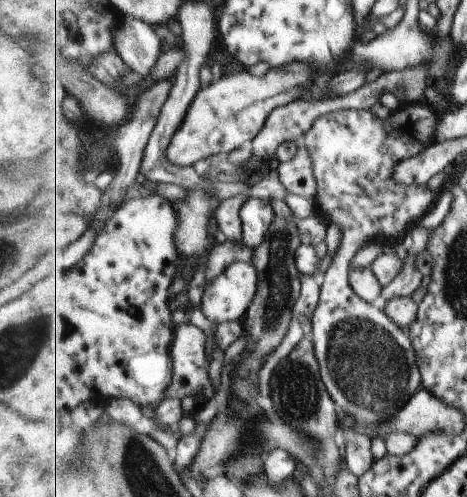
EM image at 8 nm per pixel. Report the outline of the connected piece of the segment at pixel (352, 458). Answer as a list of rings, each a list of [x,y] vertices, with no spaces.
[[[345,430],[345,452],[343,465],[357,477],[363,477],[375,462],[372,452],[372,438],[357,432],[357,430]]]

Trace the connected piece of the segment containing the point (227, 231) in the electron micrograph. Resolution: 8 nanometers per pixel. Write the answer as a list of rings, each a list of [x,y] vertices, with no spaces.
[[[238,194],[233,198],[221,200],[221,204],[219,204],[217,212],[215,212],[215,221],[221,238],[233,242],[239,242],[242,239],[242,224],[239,211],[248,197]]]

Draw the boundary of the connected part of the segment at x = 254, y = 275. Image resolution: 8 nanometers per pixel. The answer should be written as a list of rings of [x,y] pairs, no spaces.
[[[237,261],[221,272],[213,282],[209,282],[202,295],[201,310],[213,326],[225,322],[244,322],[248,310],[256,298],[259,274],[253,262]]]

